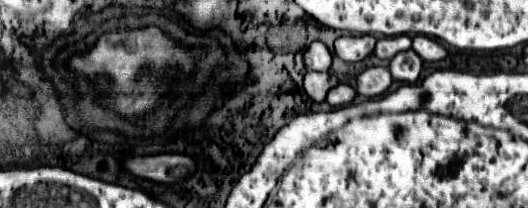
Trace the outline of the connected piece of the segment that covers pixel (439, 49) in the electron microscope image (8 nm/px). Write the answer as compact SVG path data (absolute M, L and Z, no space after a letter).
M414 36L412 50L426 62L436 62L436 60L446 58L446 48L428 36Z

